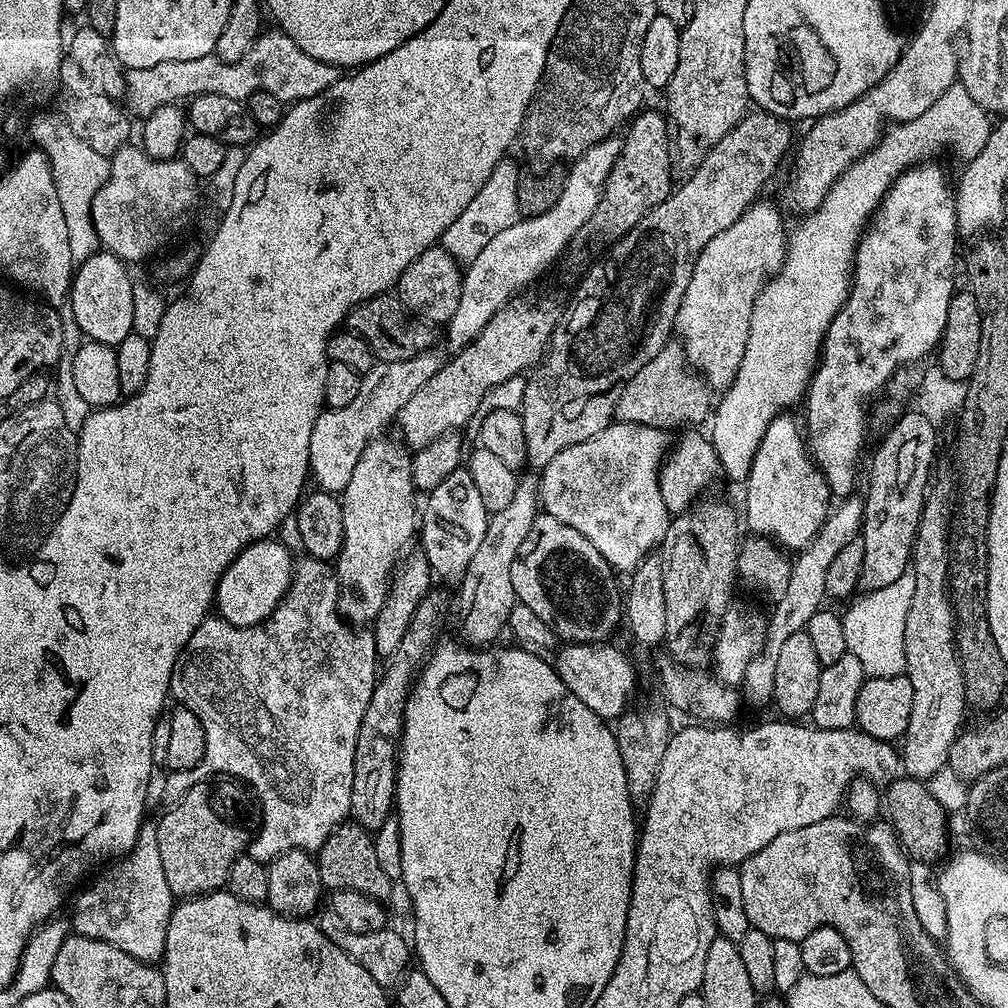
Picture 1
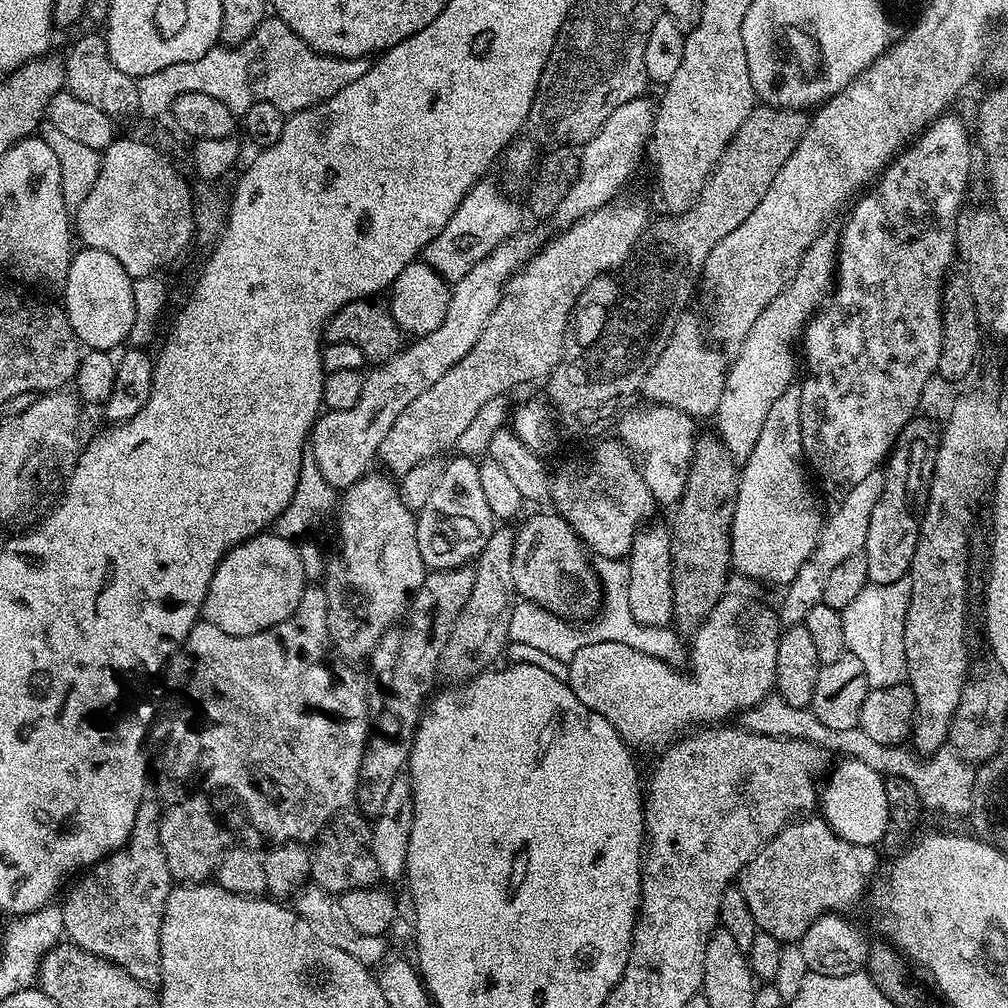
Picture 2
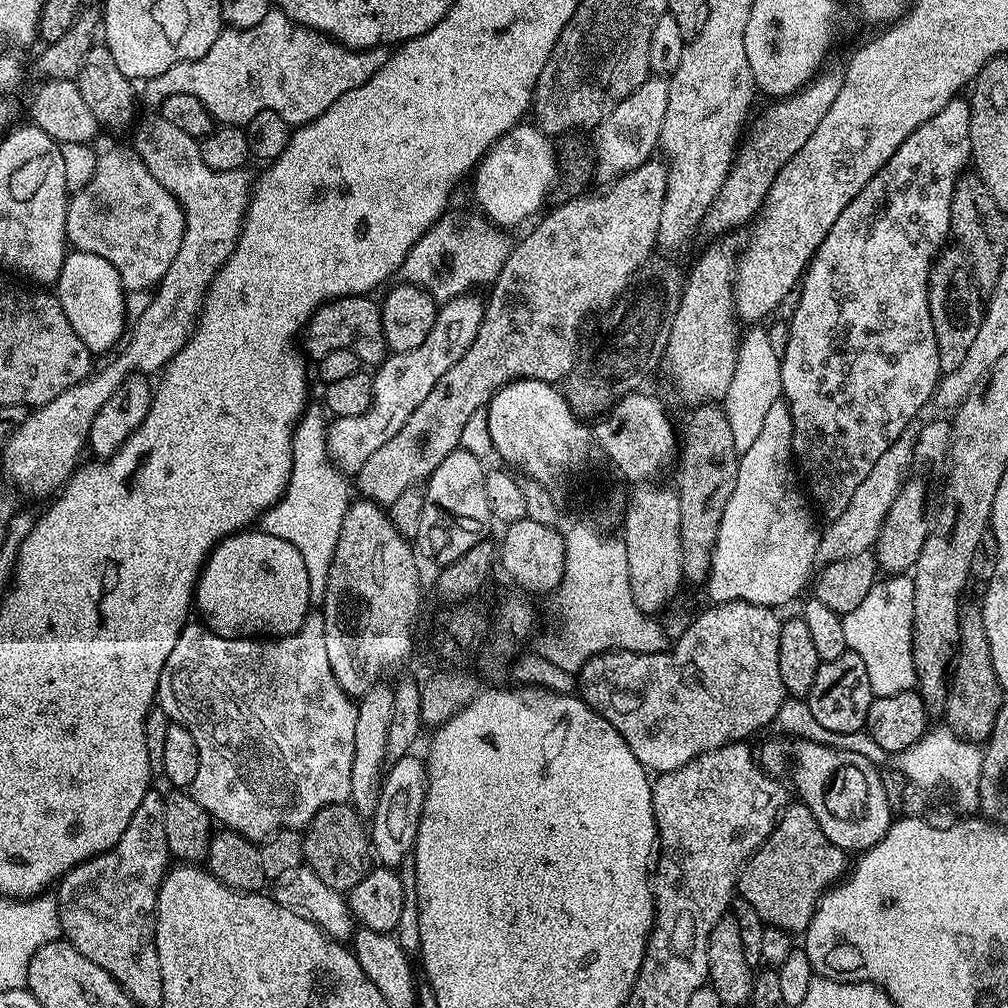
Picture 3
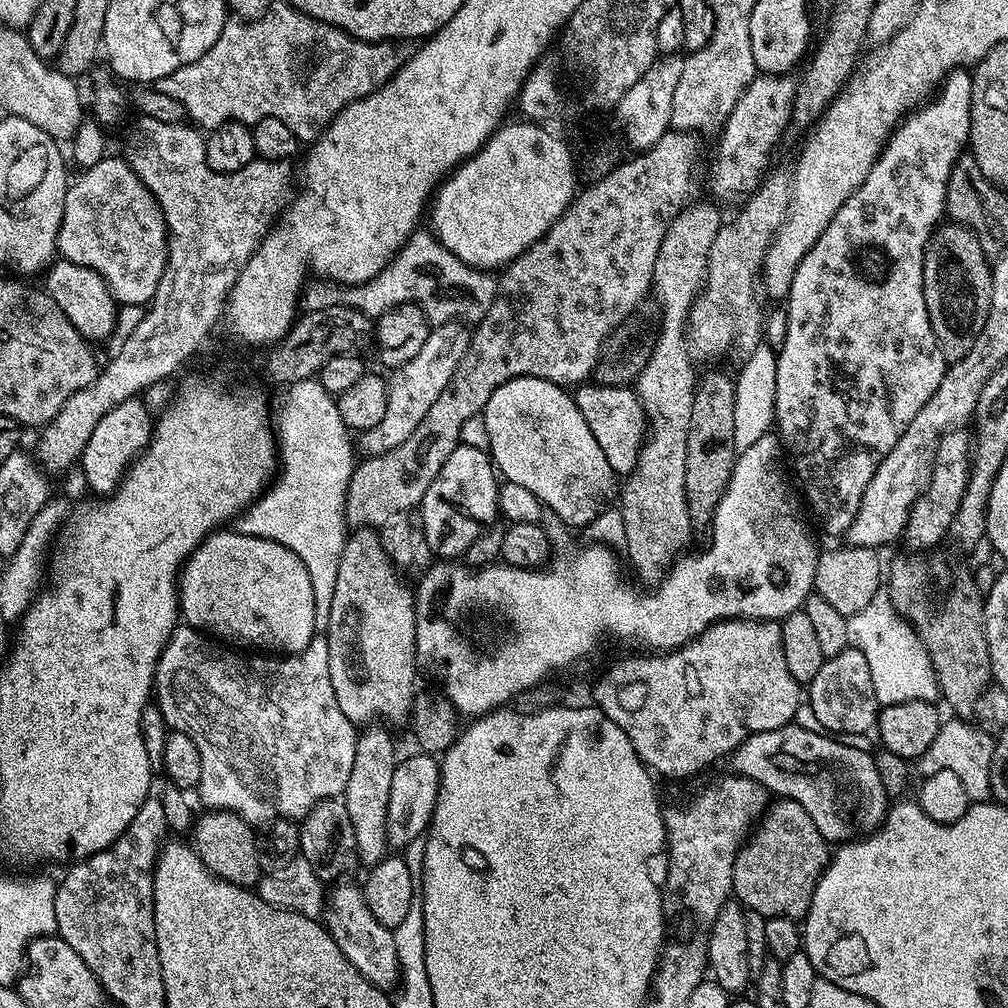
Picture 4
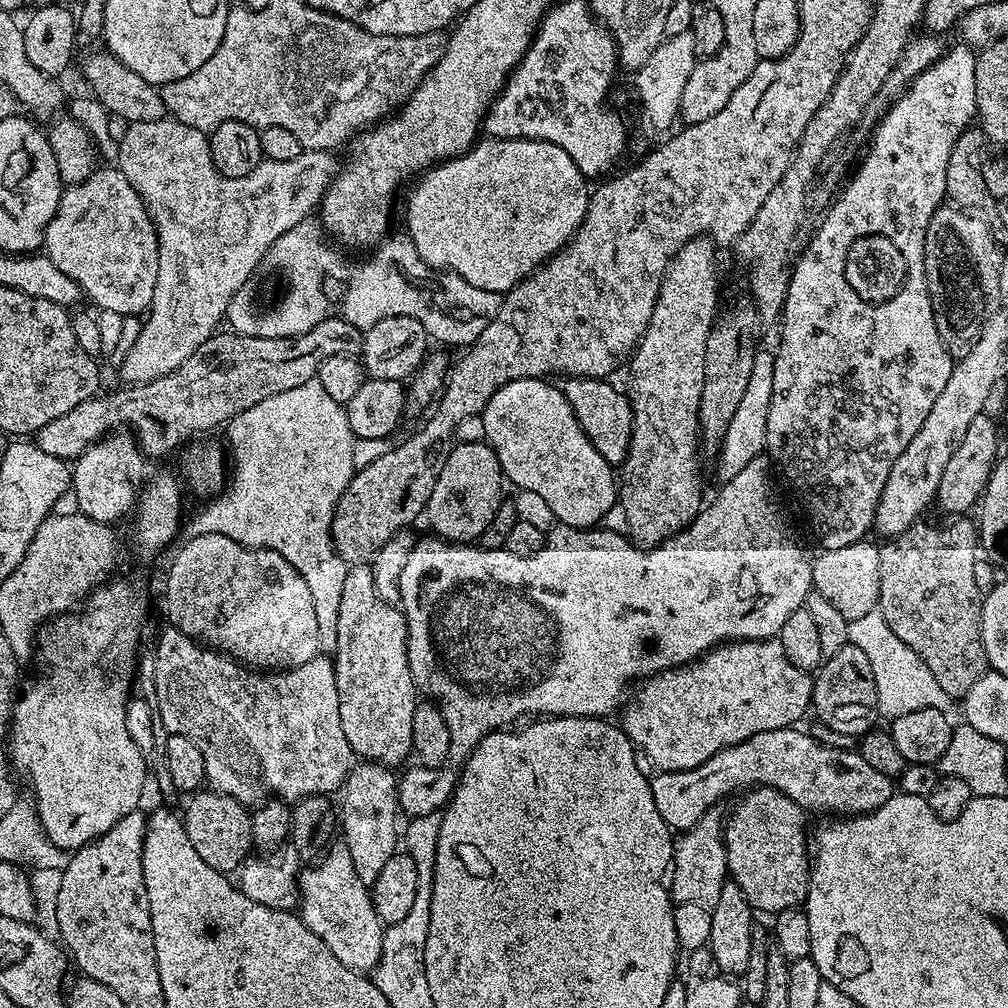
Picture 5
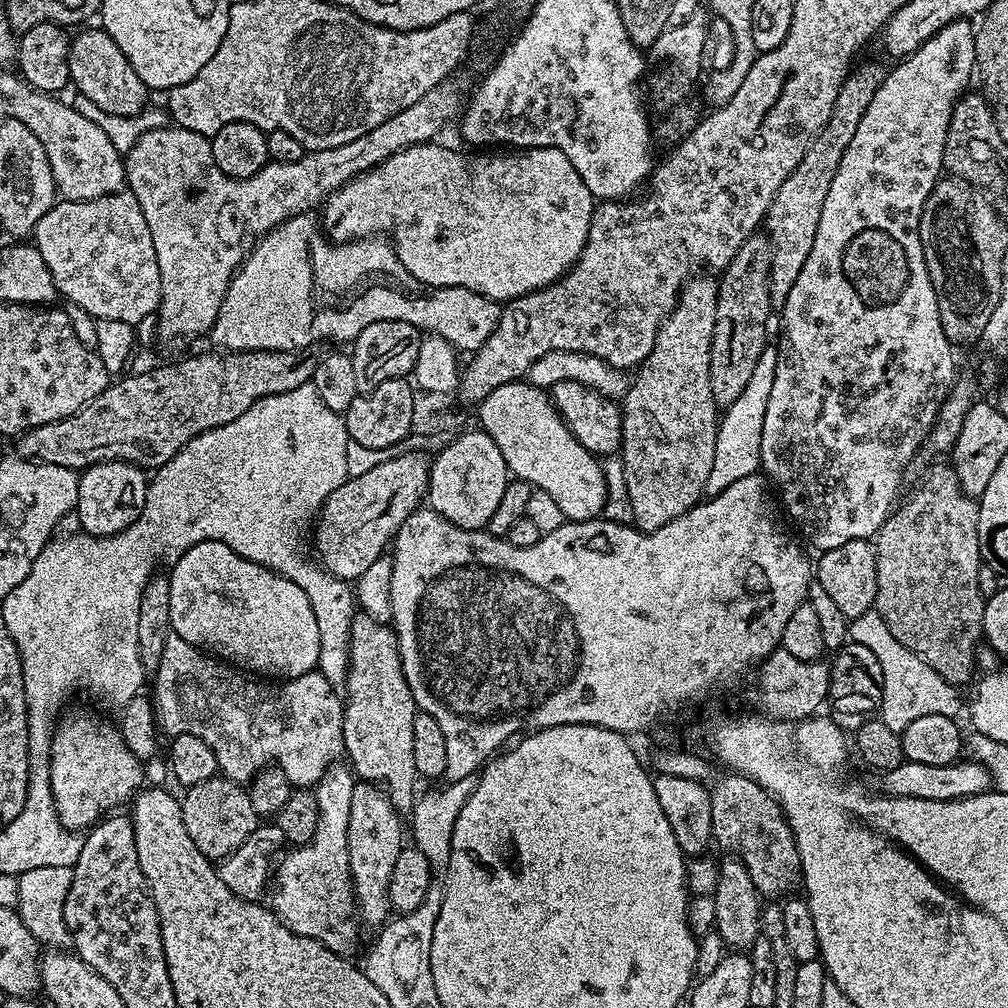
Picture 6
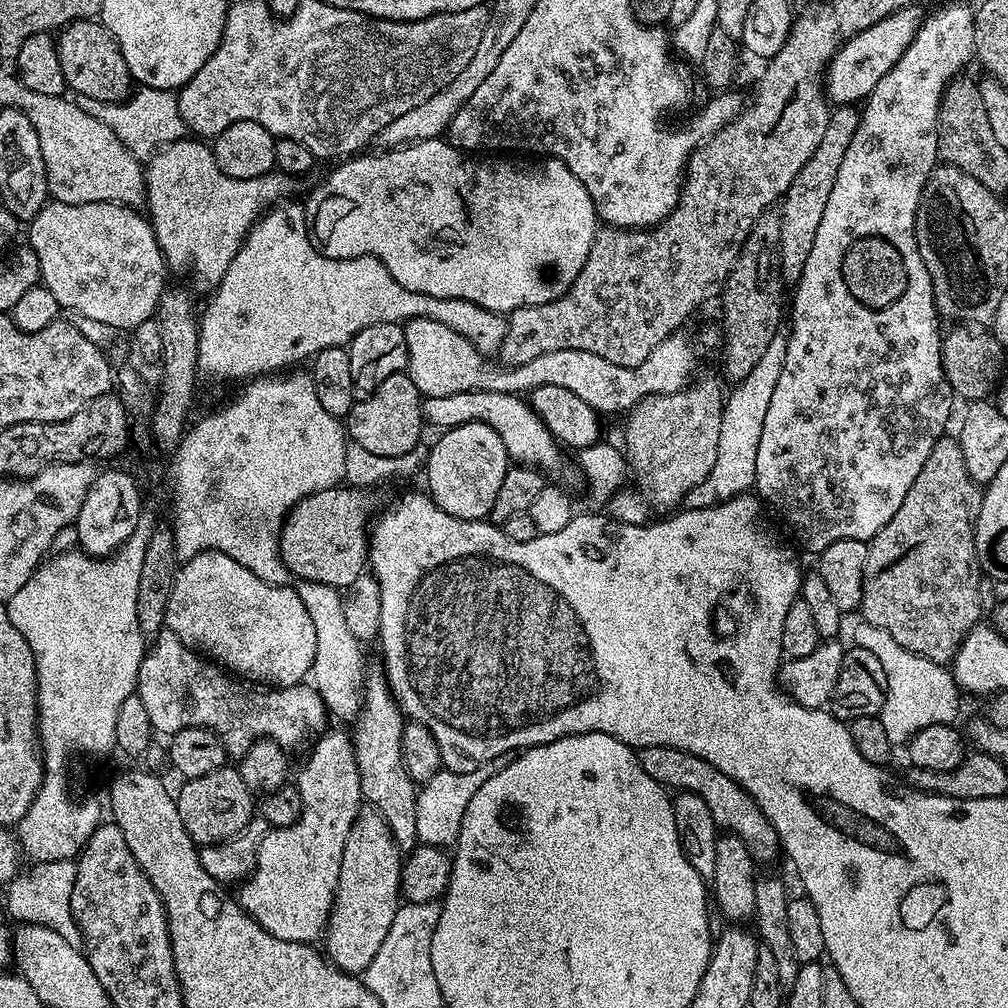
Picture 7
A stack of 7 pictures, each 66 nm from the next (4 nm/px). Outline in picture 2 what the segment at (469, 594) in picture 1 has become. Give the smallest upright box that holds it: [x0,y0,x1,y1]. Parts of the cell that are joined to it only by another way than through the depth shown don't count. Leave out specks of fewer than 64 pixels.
[442,526,517,682]

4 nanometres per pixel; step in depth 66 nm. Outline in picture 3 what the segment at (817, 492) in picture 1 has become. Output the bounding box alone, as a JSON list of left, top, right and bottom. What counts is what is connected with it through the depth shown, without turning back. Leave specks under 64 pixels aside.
[706,398,820,610]

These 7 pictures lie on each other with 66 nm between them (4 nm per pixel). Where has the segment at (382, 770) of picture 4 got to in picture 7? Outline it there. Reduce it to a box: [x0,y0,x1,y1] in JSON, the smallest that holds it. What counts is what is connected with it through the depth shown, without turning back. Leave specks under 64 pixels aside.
[322,810,402,974]

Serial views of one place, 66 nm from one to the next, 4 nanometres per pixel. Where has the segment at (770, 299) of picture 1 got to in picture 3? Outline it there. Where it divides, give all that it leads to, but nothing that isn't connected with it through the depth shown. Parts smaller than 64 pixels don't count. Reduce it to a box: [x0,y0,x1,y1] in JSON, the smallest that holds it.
[722,326,781,453]

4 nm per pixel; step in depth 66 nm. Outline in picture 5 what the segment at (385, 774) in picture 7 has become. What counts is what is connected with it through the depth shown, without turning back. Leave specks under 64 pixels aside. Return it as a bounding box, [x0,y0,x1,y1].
[334,562,418,766]

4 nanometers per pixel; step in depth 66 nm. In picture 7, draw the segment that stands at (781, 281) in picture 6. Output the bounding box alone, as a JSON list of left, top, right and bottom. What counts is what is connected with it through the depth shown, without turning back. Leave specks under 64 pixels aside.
[778,150,844,269]

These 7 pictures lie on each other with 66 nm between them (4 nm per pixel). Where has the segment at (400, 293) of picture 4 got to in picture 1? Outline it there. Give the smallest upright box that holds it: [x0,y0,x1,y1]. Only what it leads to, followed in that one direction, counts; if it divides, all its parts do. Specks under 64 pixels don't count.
[442,158,522,262]

